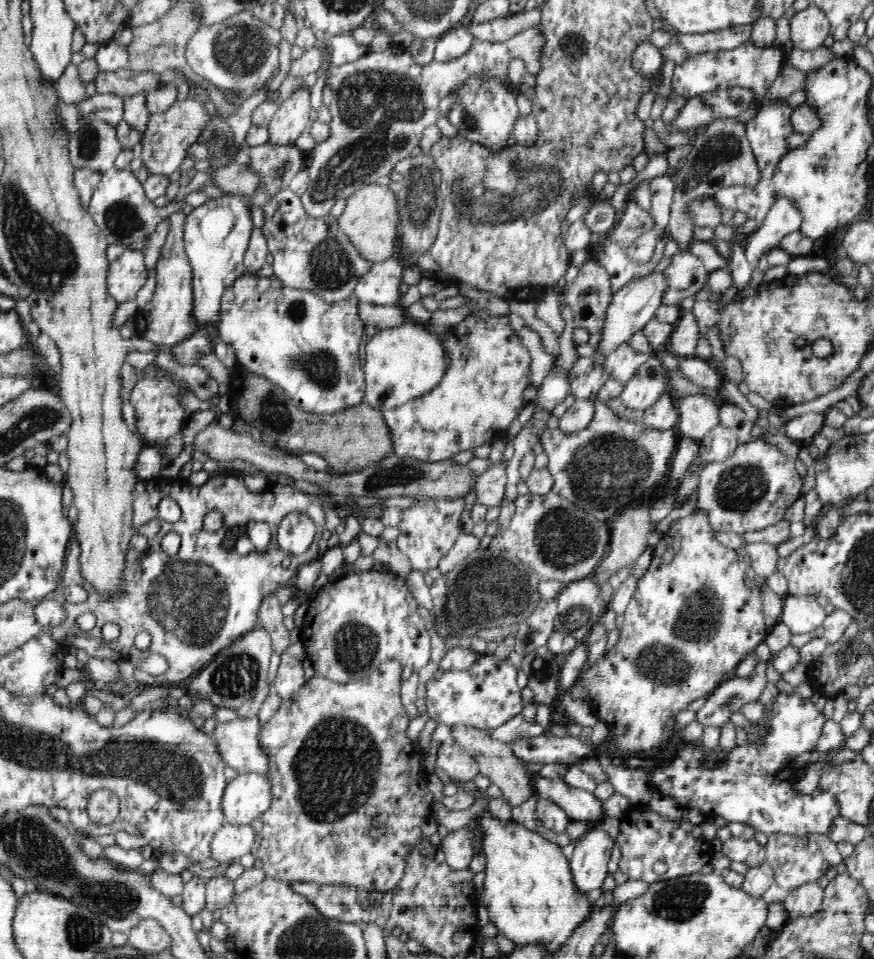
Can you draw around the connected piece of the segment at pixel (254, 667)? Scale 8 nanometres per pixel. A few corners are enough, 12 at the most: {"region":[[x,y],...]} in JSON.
{"region":[[261,626],[221,650],[188,690],[235,710],[268,682]]}

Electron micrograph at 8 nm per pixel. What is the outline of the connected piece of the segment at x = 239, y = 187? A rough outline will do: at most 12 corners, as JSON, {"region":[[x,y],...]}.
{"region":[[232,163],[211,173],[225,192],[252,196],[261,176]]}

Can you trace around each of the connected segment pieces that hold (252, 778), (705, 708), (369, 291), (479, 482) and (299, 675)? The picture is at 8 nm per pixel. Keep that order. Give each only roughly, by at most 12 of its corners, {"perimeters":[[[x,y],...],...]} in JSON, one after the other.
{"perimeters":[[[238,774],[221,800],[223,823],[254,822],[270,808],[270,779]],[[764,663],[751,676],[727,679],[696,712],[721,729],[746,704],[760,701]],[[397,256],[374,263],[353,295],[381,307],[400,304],[402,270]],[[492,464],[476,478],[476,502],[488,509],[500,506],[506,492],[506,466]],[[284,651],[272,686],[290,699],[307,681],[303,661]]]}

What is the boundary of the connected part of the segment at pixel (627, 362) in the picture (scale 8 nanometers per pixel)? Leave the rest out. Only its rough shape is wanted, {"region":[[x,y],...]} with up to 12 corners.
{"region":[[624,342],[606,354],[609,378],[624,387],[649,360]]}

